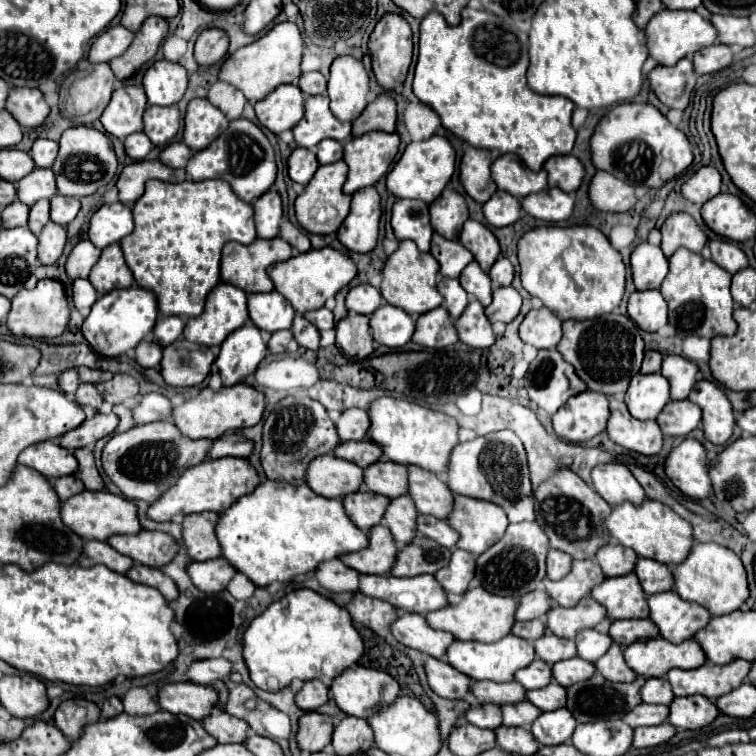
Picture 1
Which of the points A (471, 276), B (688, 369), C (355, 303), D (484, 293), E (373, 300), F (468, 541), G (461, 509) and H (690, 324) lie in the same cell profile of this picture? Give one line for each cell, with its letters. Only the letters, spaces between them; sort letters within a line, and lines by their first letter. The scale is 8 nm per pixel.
A D
B
C E
F G
H

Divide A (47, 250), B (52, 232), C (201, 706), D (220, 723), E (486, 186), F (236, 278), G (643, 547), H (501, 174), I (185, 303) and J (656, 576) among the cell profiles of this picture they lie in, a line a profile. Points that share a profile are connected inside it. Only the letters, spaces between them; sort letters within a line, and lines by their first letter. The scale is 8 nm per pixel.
A B
C
D
E
F
G
H
I
J

